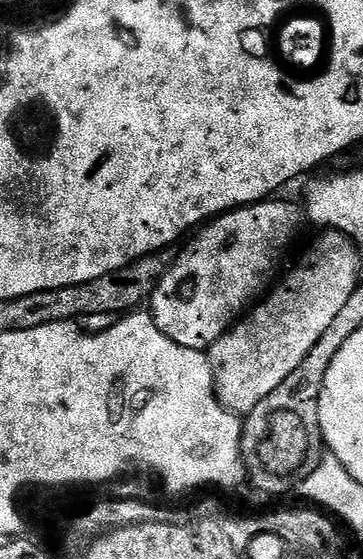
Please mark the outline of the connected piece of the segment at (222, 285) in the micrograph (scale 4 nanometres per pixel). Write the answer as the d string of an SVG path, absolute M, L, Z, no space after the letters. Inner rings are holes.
M276 201L256 202L252 206L242 206L211 219L207 225L195 231L196 239L181 254L175 255L172 266L162 276L150 299L154 324L158 324L162 333L170 336L174 344L182 344L182 348L207 351L273 285L272 273L276 270L276 262L283 260L284 253L300 226L300 218L302 222L302 210L297 203L296 207L292 202Z

